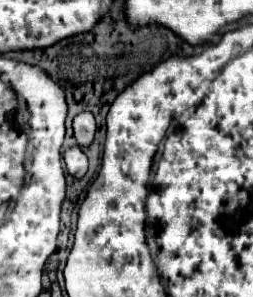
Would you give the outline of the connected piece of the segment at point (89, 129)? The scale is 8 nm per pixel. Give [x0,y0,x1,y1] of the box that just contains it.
[73,111,95,147]

